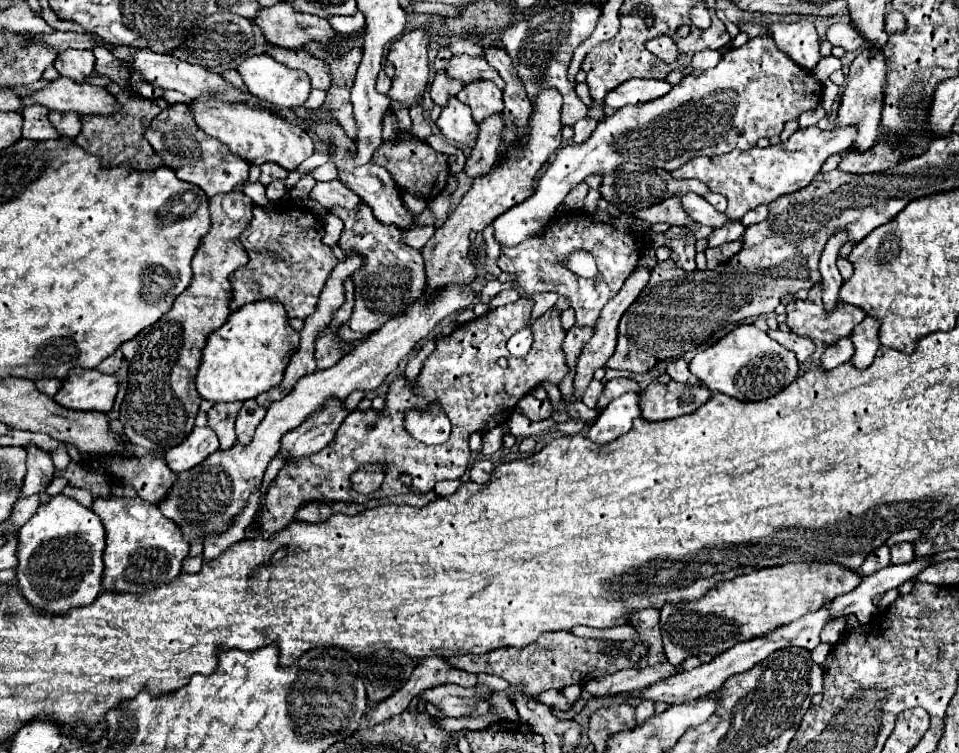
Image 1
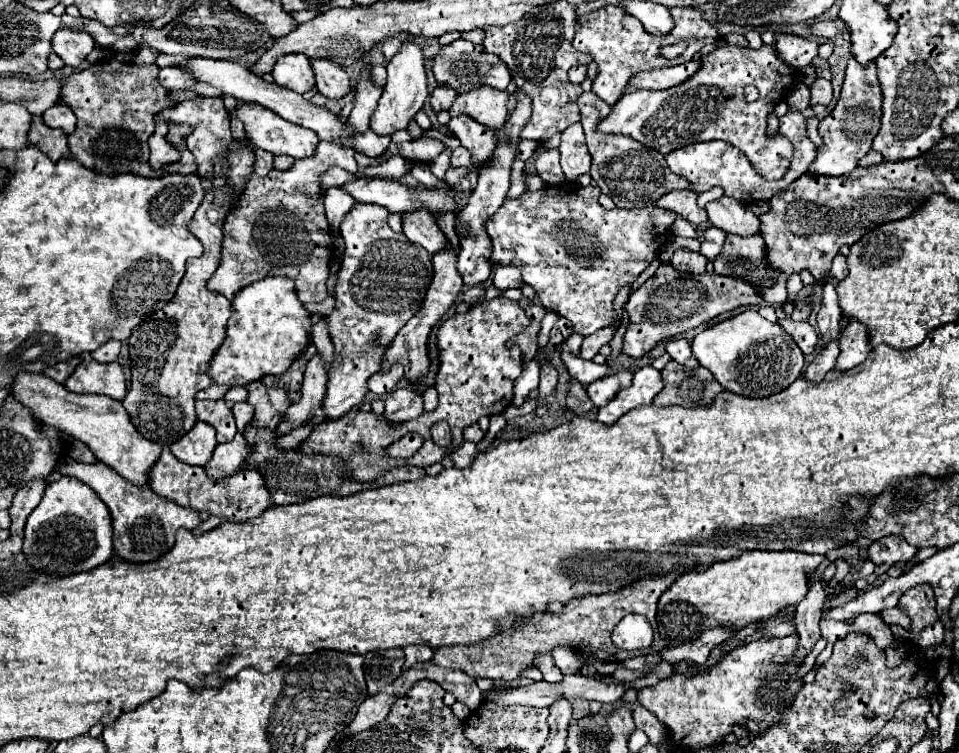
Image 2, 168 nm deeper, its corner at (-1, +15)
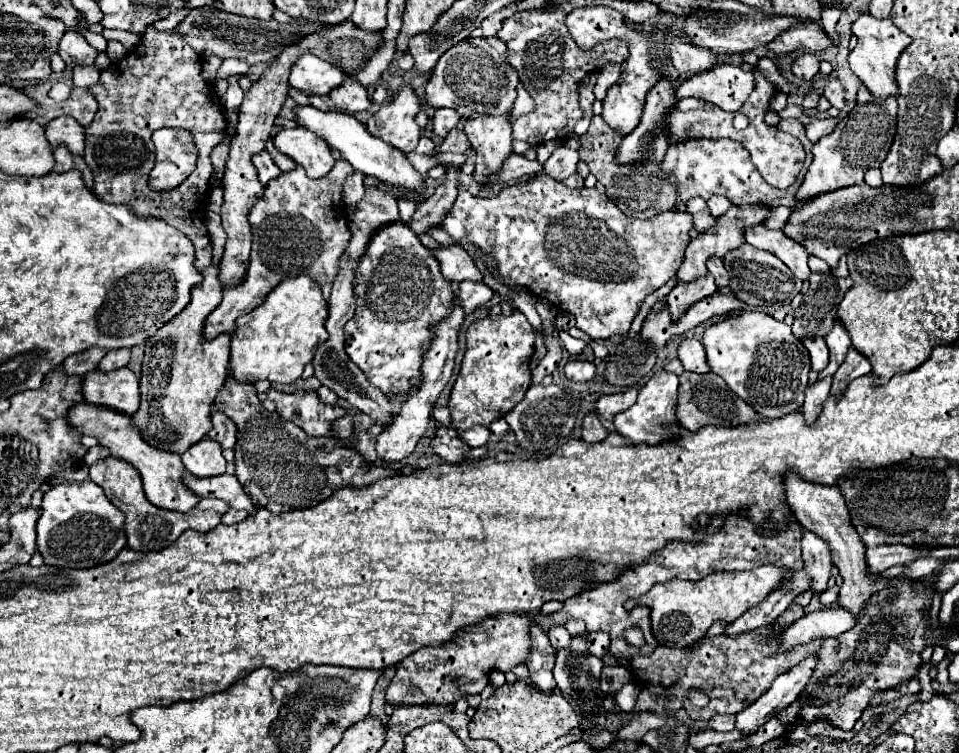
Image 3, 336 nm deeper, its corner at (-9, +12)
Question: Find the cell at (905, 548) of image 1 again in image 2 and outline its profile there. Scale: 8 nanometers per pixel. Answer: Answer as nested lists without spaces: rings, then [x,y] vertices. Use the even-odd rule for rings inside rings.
[[[889,535],[879,541],[873,541],[867,553],[875,565],[893,565],[907,563],[917,553],[917,549],[909,545],[901,535]]]

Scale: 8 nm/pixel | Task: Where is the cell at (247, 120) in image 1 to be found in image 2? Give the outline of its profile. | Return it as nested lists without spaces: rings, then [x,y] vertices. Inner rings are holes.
[[[239,103],[237,109],[229,113],[229,117],[235,117],[235,119],[243,121],[247,139],[253,143],[253,147],[265,149],[265,151],[269,151],[273,155],[289,155],[293,159],[305,159],[305,157],[311,157],[315,153],[317,143],[319,143],[317,133],[313,133],[313,131],[309,131],[309,129],[305,129],[301,125],[285,121],[277,113],[265,109],[265,107],[257,105],[257,103]]]

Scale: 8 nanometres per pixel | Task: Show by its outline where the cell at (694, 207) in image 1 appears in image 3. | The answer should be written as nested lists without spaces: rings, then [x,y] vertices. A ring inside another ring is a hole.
[[[759,224],[749,228],[749,232],[745,232],[745,240],[747,244],[759,250],[775,254],[797,278],[801,280],[809,278],[811,270],[807,266],[807,258],[809,258],[807,250],[799,242],[787,238],[783,230],[767,230],[763,224]]]

